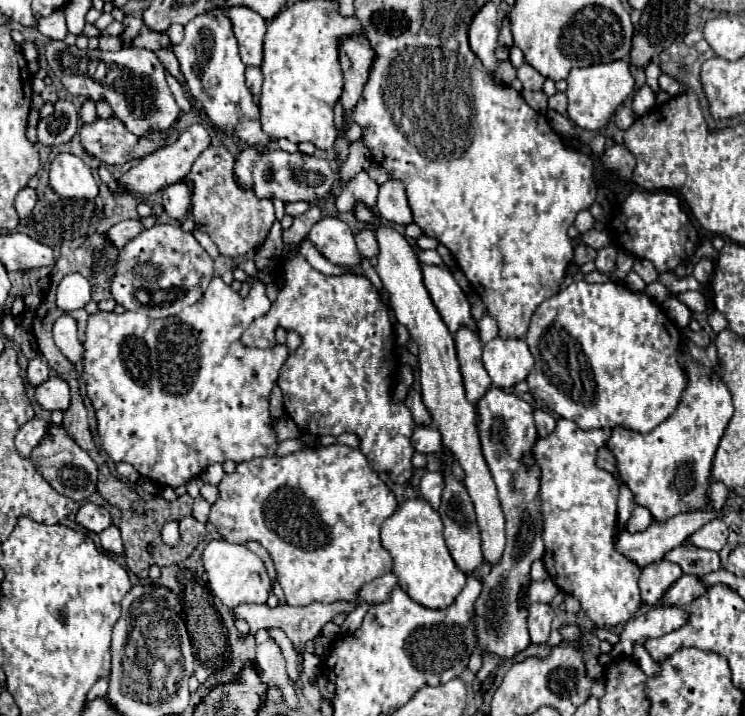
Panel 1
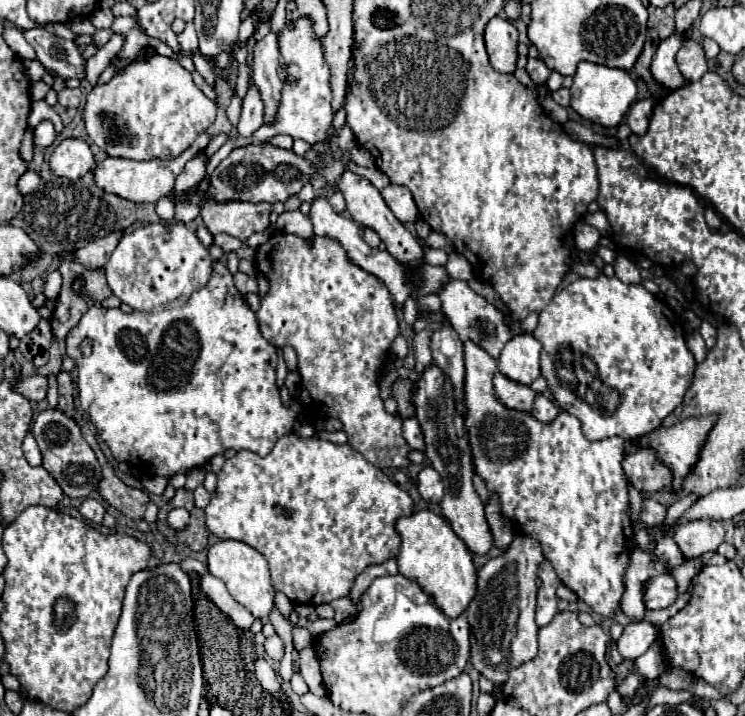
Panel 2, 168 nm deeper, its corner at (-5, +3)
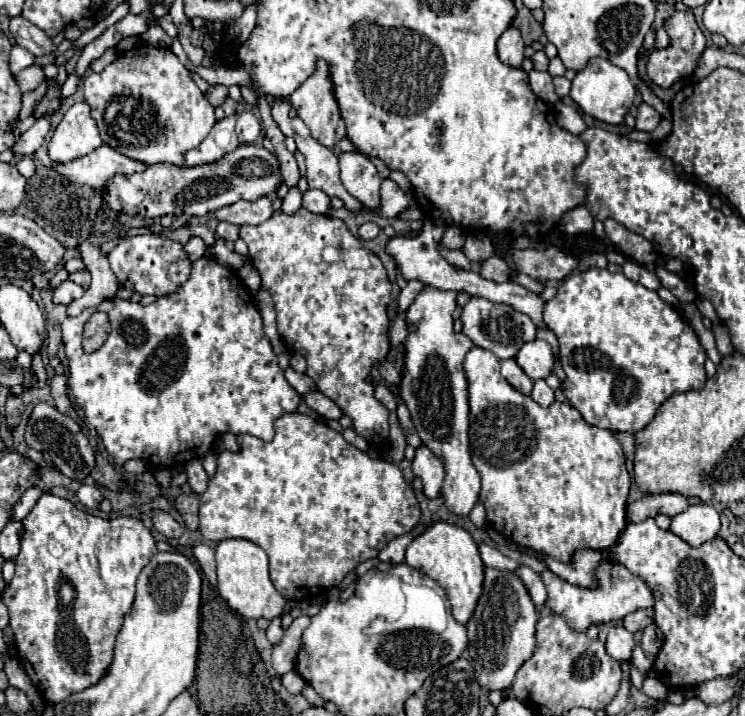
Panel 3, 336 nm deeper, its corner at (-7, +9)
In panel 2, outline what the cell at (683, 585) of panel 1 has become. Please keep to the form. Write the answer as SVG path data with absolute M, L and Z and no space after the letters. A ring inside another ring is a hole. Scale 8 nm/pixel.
M672 573L656 575L648 581L644 601L648 609L666 609L678 599L678 583Z

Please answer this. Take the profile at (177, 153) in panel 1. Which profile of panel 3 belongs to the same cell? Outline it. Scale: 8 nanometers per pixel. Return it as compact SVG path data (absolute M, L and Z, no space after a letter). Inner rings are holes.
M102 145L96 151L80 157L80 159L74 159L72 163L54 163L50 169L56 171L58 175L66 177L70 183L90 185L94 189L100 189L100 187L108 185L108 181L114 173L132 175L136 171L144 171L146 165L124 157L122 153L114 151L108 145Z

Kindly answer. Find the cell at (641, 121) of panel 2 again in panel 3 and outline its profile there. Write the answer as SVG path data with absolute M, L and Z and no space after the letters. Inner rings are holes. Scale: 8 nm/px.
M642 103L636 113L636 129L638 131L654 131L658 127L660 119L662 119L662 115L654 107Z

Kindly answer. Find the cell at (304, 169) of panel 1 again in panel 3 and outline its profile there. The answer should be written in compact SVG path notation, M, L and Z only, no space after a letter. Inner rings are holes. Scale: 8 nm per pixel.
M238 145L220 161L206 165L176 167L172 163L154 163L136 175L114 175L112 183L96 195L100 195L108 207L114 207L114 211L126 215L142 215L146 219L156 219L162 215L194 217L214 213L240 199L254 201L270 195L278 189L280 181L280 163L272 153L258 145Z

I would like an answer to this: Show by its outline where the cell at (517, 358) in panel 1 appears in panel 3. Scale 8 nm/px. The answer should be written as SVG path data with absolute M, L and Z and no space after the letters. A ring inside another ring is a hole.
M536 339L532 343L526 343L520 349L520 353L516 355L516 361L522 367L522 371L532 381L536 381L536 379L546 379L548 375L552 375L556 357L554 357L552 347L546 341Z

